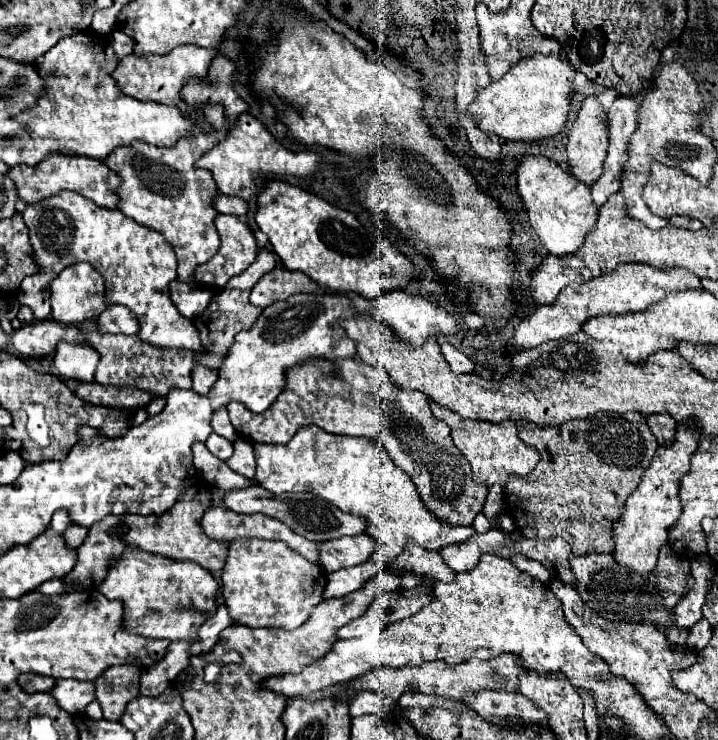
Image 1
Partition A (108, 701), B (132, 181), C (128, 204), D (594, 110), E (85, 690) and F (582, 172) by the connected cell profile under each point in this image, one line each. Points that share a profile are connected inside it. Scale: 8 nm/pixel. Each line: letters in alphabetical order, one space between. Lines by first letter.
A
B C
D F
E

